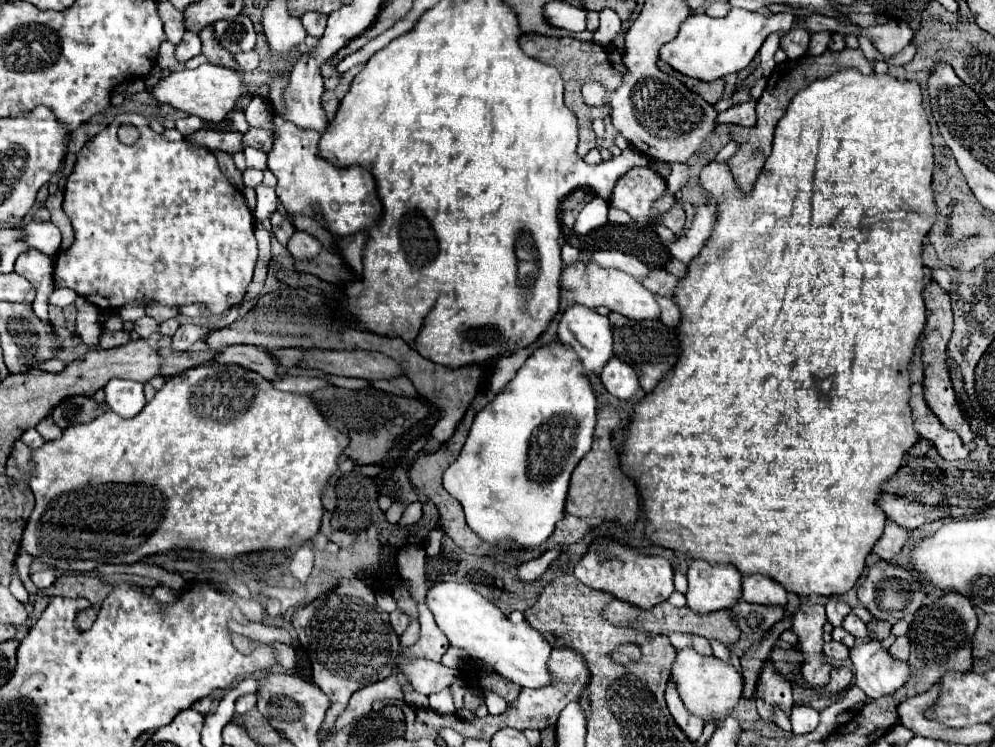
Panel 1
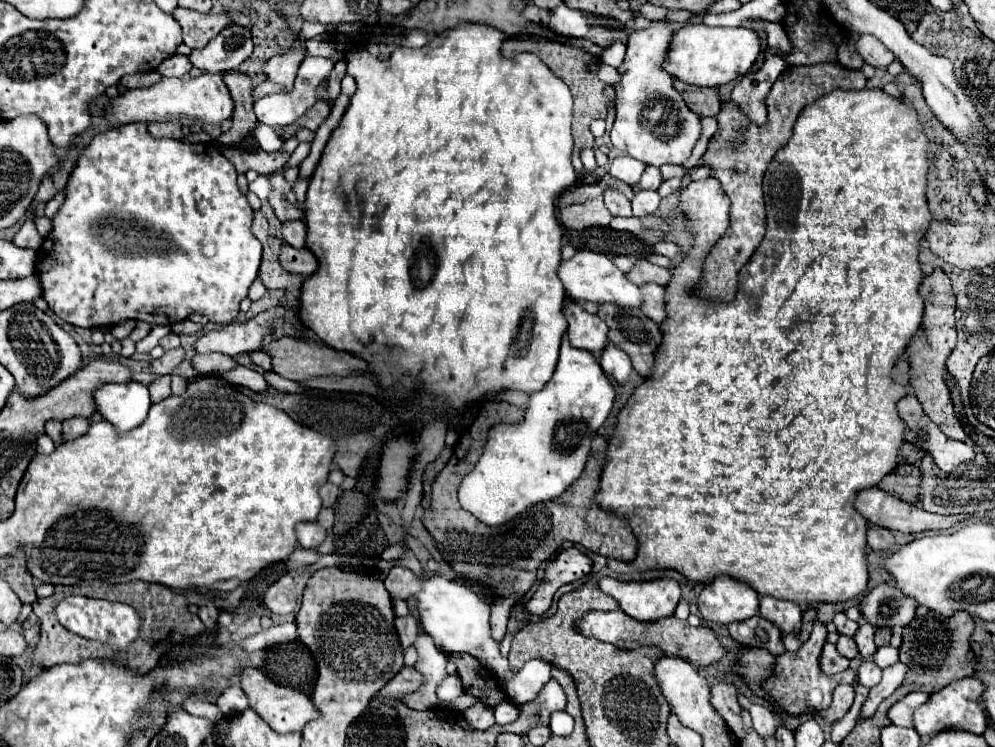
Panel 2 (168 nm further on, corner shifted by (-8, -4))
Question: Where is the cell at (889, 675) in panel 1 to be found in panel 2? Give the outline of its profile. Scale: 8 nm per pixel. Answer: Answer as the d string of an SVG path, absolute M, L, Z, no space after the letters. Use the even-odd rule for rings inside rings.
M865 659L865 661L861 663L859 671L857 671L857 679L859 679L859 683L861 683L863 687L873 689L873 687L881 681L881 673L883 673L883 669L881 669L881 667L877 667L877 665L875 665L875 661Z

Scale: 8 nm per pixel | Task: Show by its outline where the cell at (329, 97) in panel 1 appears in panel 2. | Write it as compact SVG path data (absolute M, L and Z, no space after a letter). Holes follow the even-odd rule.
M317 101L317 103L313 105L313 109L309 109L309 113L305 113L305 117L301 117L299 121L295 121L295 123L285 131L285 137L289 139L289 137L295 133L295 129L299 129L299 127L307 127L307 129L311 129L311 131L317 131L317 127L327 119L329 111L331 111L331 105L329 105L327 101Z

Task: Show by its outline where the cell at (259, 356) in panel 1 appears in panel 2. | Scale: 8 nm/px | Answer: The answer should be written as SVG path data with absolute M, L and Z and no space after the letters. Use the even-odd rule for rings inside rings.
M205 353L205 355L195 355L193 365L201 375L223 375L235 369L239 363L223 353Z

